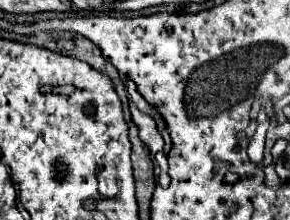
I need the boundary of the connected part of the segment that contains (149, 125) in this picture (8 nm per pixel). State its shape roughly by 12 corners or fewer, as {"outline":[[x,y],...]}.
{"outline":[[131,109],[131,117],[139,127],[141,141],[149,147],[154,161],[154,175],[160,168],[155,155],[165,141],[151,115]]}

